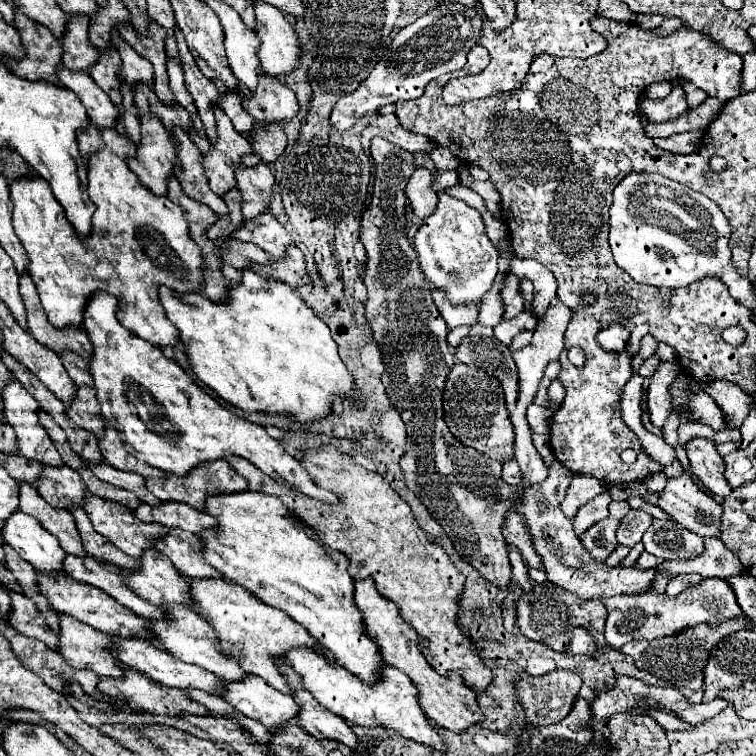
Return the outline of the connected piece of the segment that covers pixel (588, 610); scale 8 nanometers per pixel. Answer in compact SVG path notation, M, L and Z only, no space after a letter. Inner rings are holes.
M540 583L536 585L530 593L522 593L520 599L516 601L518 605L518 629L524 637L528 637L530 641L538 641L548 645L550 649L564 653L570 647L570 639L572 639L572 629L574 627L586 627L594 641L596 647L604 647L604 621L608 617L608 611L604 607L604 603L600 603L600 599L580 599L578 595L564 591L562 587L556 587L554 583Z

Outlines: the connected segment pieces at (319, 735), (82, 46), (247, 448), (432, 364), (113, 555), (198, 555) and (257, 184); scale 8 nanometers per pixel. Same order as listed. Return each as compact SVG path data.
M278 661L276 665L280 665L284 677L288 679L288 685L296 691L296 695L294 695L296 703L300 703L302 711L300 711L300 719L296 719L296 725L304 727L306 733L314 735L316 739L332 739L332 741L344 743L356 751L358 737L352 731L352 727L338 715L332 715L326 707L320 707L320 703L316 703L312 693L308 689L304 689L300 675L296 675L296 671L290 665L284 665L282 661Z
M70 19L68 35L62 39L64 67L70 71L84 71L98 61L98 49L92 47L88 37L88 19Z
M106 293L92 295L84 311L84 329L94 345L90 373L102 413L108 427L120 433L128 453L136 459L160 471L186 477L192 469L206 461L242 457L268 477L280 479L308 497L330 505L338 503L338 497L332 491L320 489L300 461L288 455L264 427L234 415L228 407L220 405L204 389L200 389L176 361L162 353L160 347L134 333L130 335L130 331L116 319L116 297Z
M382 137L372 139L370 153L376 163L374 187L360 229L360 239L366 247L368 259L364 273L364 285L368 289L366 319L372 323L374 341L380 345L386 365L382 383L390 403L406 423L408 447L400 459L400 467L408 489L416 493L430 515L442 525L456 551L492 585L512 587L512 567L502 537L502 525L512 501L516 499L518 487L506 485L500 479L500 461L482 455L452 437L444 423L442 393L444 379L456 357L458 361L484 367L488 373L496 375L504 387L506 405L512 409L516 405L518 371L510 349L492 335L492 327L474 325L460 341L454 355L450 351L446 341L448 327L432 303L430 285L426 283L418 255L406 237L406 217L412 215L410 207L406 207L406 183L416 167L424 165L428 155L412 155Z
M76 507L76 511L72 511L72 515L76 517L76 525L78 525L78 531L82 535L84 549L90 557L96 557L96 559L100 559L100 563L110 563L118 569L138 571L141 565L140 560L126 555L118 547L112 547L100 533L96 533L82 507Z
M170 529L168 539L160 539L156 549L170 557L174 567L186 577L202 577L202 579L224 579L214 567L204 563L200 537L186 531Z
M238 167L236 169L238 189L242 193L242 211L244 219L252 221L258 215L268 211L268 205L274 197L274 175L268 167Z

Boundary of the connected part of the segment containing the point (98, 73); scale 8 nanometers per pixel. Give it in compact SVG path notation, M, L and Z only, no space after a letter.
M100 51L100 63L96 63L96 67L92 67L90 77L94 79L96 85L102 87L102 91L108 93L108 97L114 101L114 105L118 109L122 109L122 93L120 93L118 71L120 71L118 53L116 55L108 55L106 51Z

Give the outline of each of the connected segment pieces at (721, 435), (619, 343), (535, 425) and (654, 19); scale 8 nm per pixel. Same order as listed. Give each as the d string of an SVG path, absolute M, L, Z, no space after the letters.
M724 429L717 432L712 440L715 444L726 443L726 442L737 442L741 438L739 429Z
M610 325L606 329L600 331L600 345L608 351L624 351L626 343L628 343L628 329L626 327L620 327L620 325Z
M532 403L532 407L528 407L528 423L534 433L540 433L540 435L548 433L550 431L550 417L552 417L552 413L540 405Z
M637 14L635 23L643 29L653 29L660 26L664 19L663 15L658 14Z

